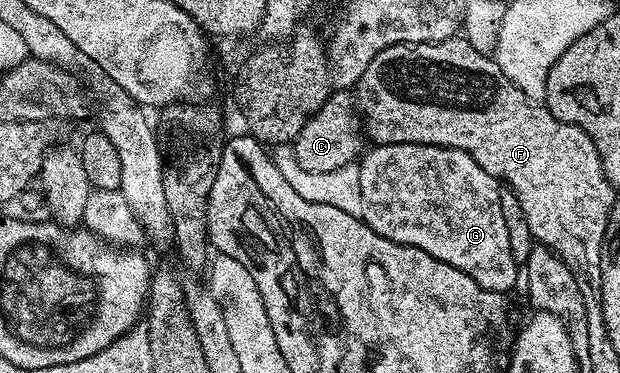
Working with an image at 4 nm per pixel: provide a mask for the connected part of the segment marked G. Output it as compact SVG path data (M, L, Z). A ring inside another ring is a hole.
M381 144L362 153L358 161L361 174L362 220L373 231L405 246L425 250L449 266L457 266L477 286L490 292L510 293L515 283L520 283L521 268L509 250L509 226L501 215L500 181L485 174L465 150L445 146L421 144Z

